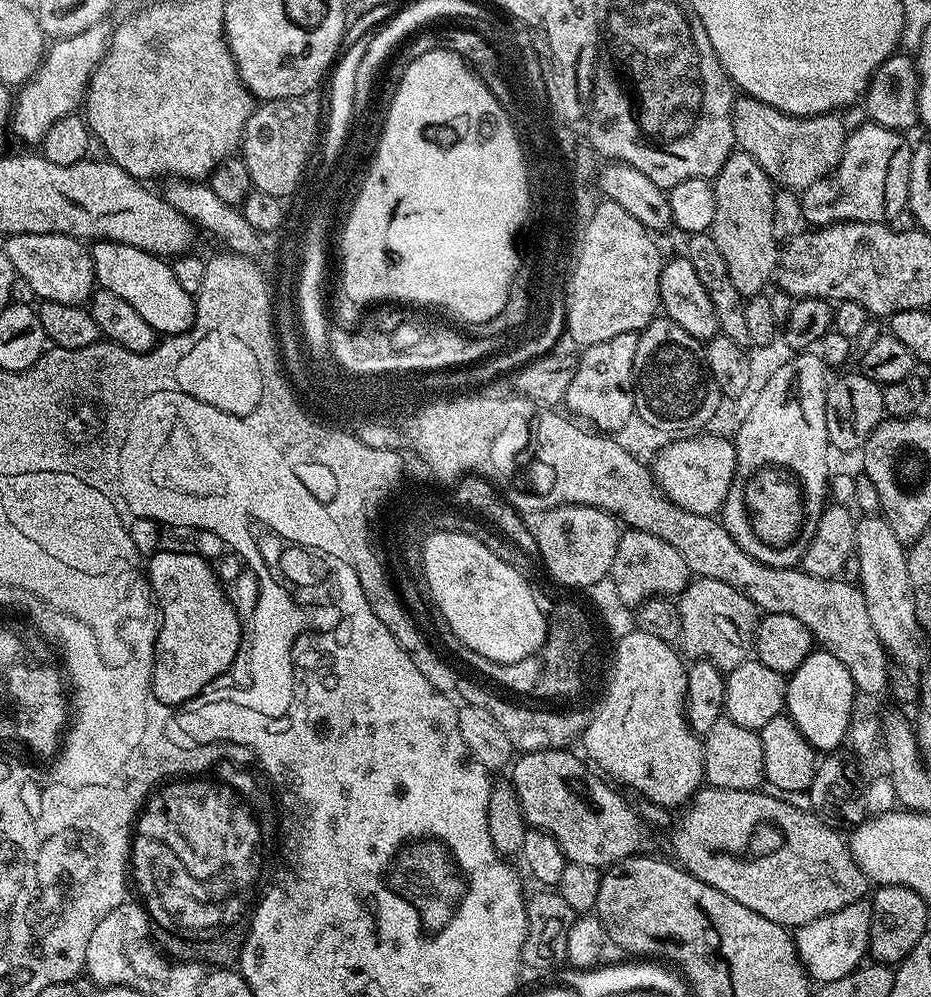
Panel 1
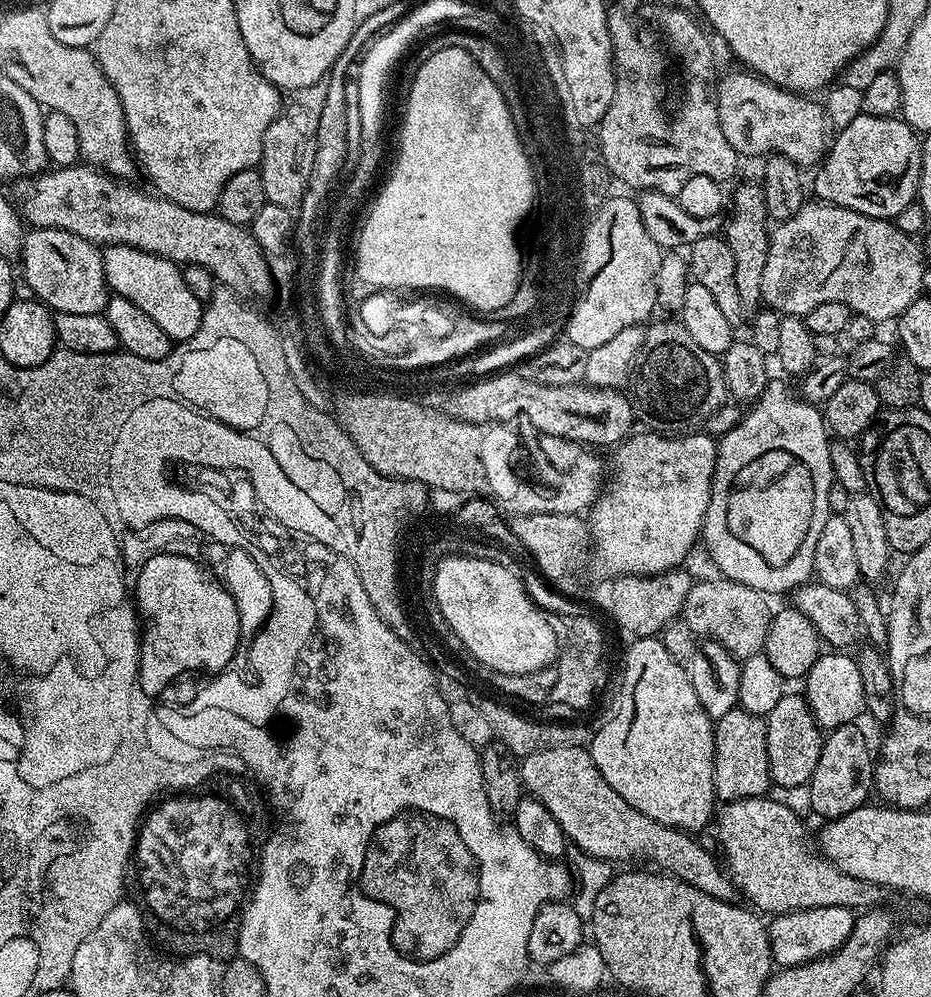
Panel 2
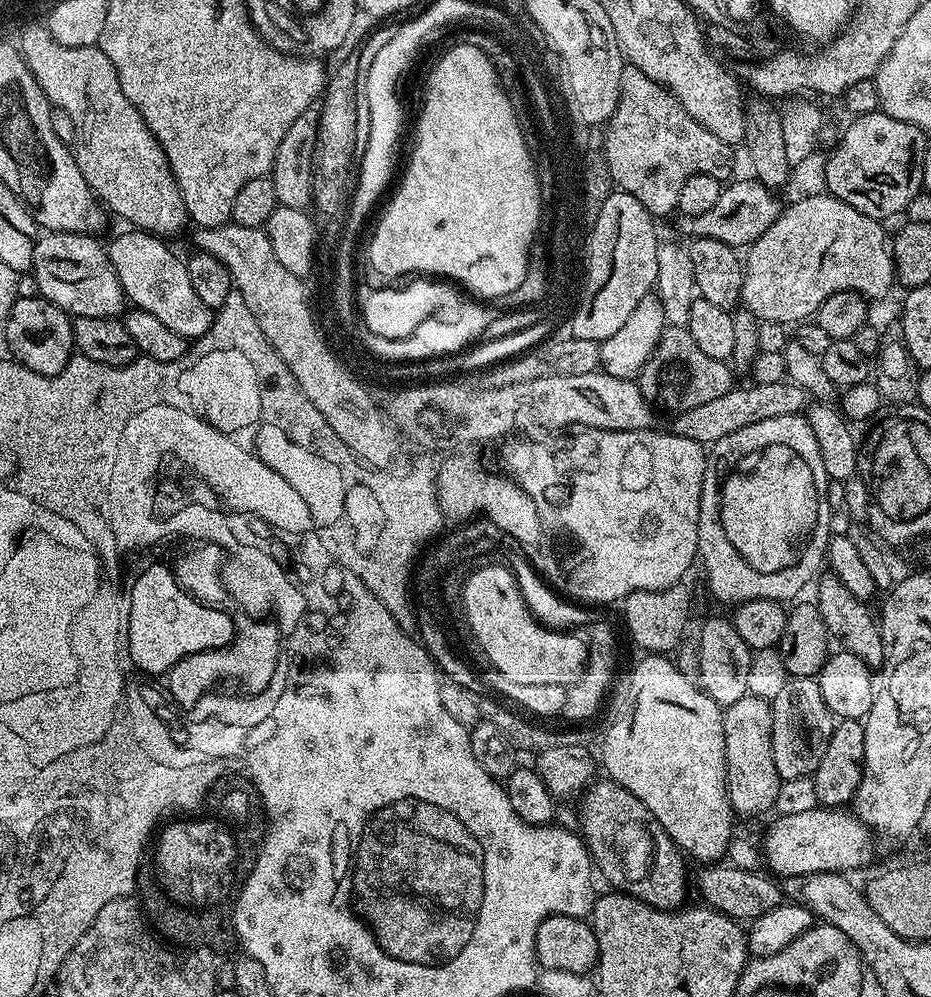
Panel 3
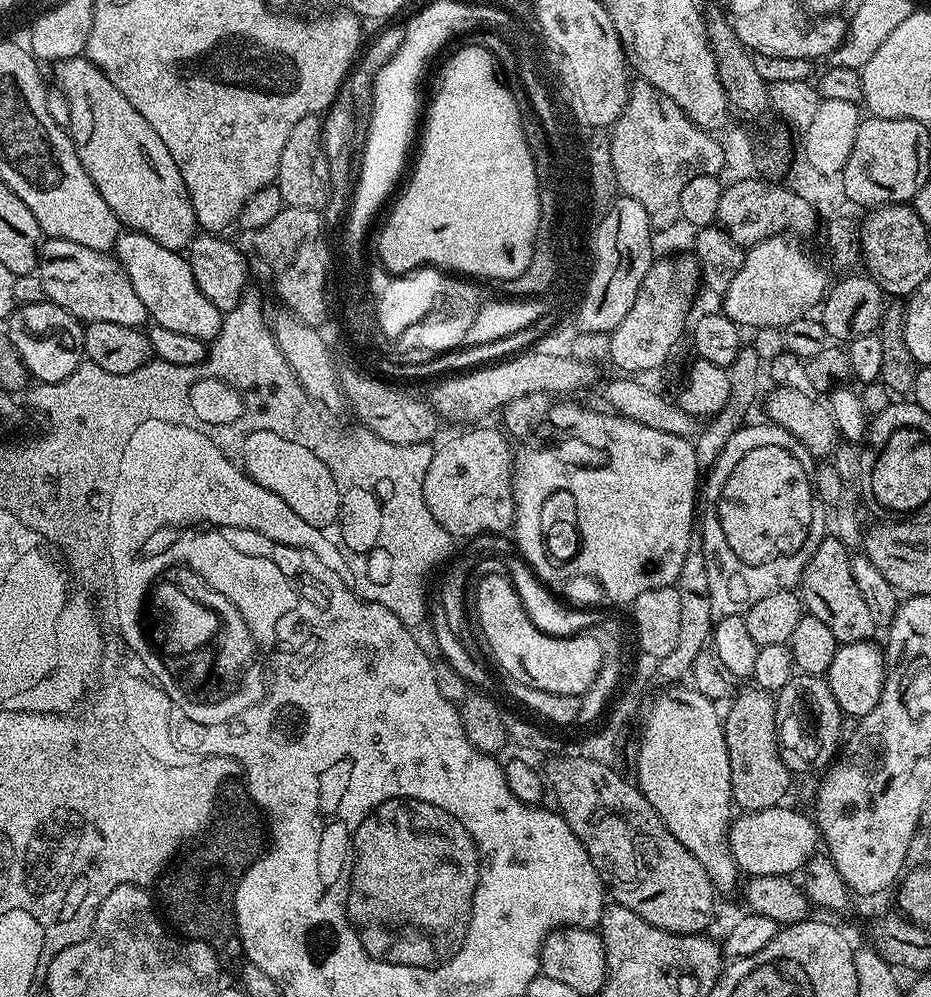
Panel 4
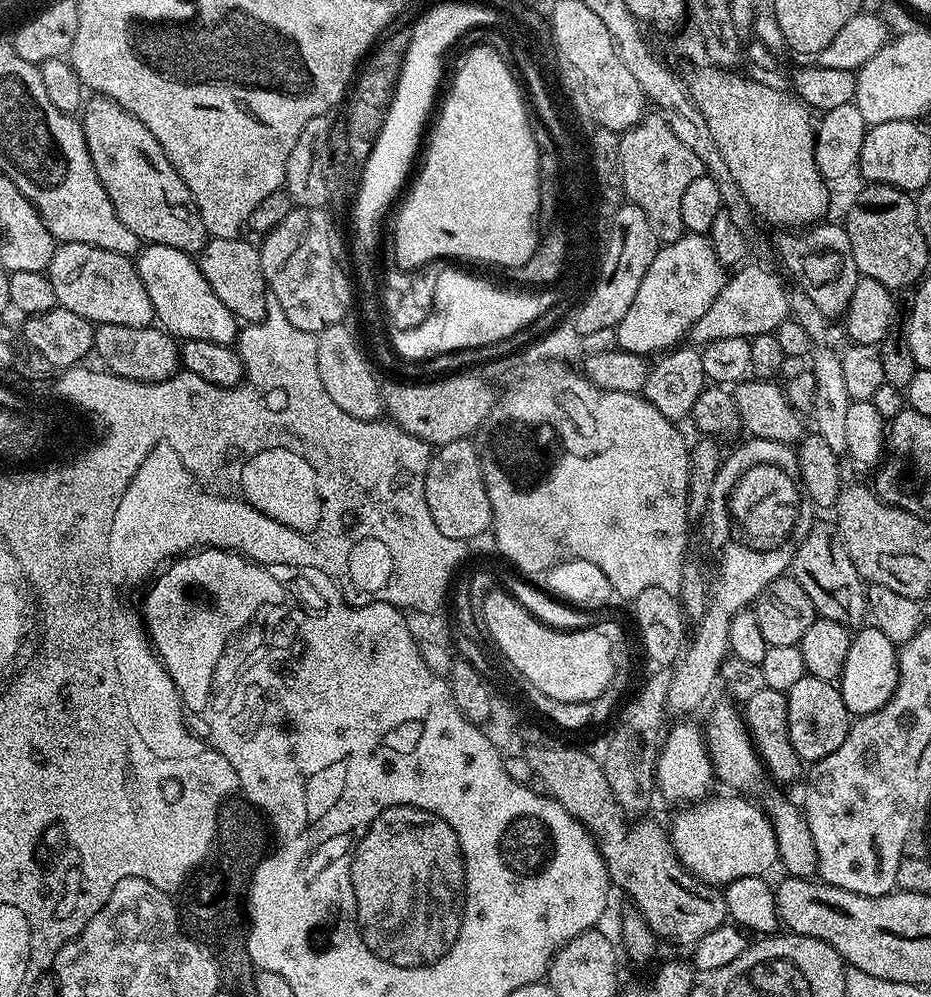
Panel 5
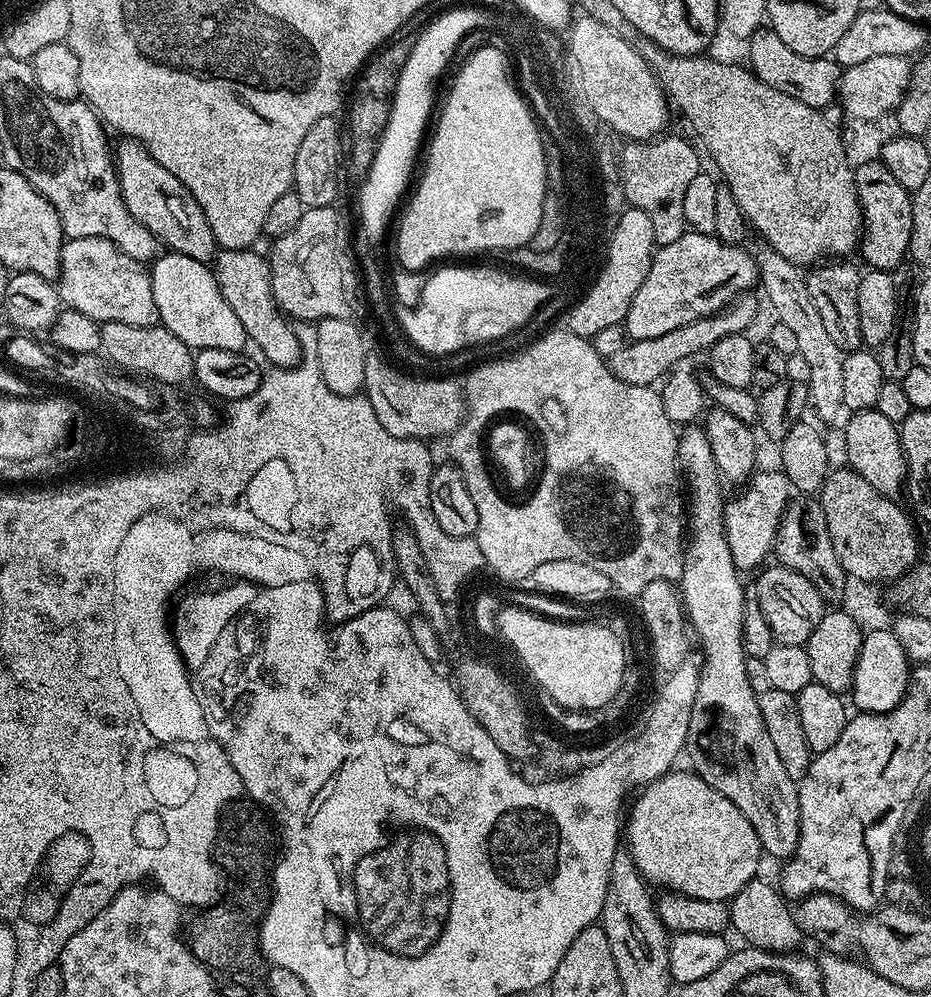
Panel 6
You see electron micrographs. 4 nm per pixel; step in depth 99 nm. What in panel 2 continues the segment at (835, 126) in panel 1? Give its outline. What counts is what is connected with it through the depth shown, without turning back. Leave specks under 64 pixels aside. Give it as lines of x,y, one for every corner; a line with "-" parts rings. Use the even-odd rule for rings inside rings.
739,71
722,76
714,92
726,142
741,157
779,154
800,168
817,165
830,147
825,107
812,101
815,99
772,85
755,73

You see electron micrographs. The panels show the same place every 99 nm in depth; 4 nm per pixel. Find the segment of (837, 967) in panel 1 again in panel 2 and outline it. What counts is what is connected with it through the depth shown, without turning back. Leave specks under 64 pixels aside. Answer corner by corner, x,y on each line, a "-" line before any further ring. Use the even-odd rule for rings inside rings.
836,906
777,913
767,925
773,963
780,968
792,967
832,955
851,936
855,917
851,909

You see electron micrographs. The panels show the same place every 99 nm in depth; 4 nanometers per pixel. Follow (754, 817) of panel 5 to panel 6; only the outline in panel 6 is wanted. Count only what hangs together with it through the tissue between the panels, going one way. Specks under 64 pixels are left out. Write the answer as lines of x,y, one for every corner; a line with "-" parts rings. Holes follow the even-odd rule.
673,770
653,780
636,801
631,801
626,816
626,845
641,876
649,885
661,884
661,889
680,892
690,898
731,901
733,896
752,880
757,879
762,849
760,839
750,826
746,814
730,802
714,786
710,786
695,771

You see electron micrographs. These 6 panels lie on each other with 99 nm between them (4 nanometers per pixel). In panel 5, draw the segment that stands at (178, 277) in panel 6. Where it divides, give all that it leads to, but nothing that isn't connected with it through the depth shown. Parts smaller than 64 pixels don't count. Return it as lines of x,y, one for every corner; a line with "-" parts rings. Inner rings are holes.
150,244
141,247
134,263
142,278
142,286
146,286
146,294
150,294
159,327
165,332
181,341
201,340
231,345
237,339
236,315
222,306
222,298
210,290
210,282
206,282
199,263
189,253

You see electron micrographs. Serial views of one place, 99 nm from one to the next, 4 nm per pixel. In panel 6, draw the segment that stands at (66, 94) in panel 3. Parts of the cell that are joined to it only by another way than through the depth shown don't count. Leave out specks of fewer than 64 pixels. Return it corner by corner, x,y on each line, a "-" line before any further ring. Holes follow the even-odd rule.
124,138
119,142
121,144
117,143
114,148
114,159
126,210
130,210
130,214
138,218
138,222
142,222
142,226
146,226
146,230
150,230
167,251
194,258
203,264
215,261
218,245
214,230
210,230
210,222
206,222
206,214
202,214
202,206
198,206
190,190
186,190
186,186
182,186
166,166
154,162
138,141

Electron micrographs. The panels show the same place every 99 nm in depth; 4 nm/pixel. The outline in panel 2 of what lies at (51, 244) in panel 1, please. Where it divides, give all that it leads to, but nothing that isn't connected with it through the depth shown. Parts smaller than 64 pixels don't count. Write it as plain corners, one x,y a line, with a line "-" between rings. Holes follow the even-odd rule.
32,228
24,237
24,250
22,253
22,261
24,260
24,273
22,279
30,282
30,293
40,303
48,305
53,313
65,312
66,314
101,314
104,307
108,304
110,289
106,282
106,274
104,273
104,254
97,245
92,244
86,238
78,238
78,234
70,234
66,230
58,230
57,228

